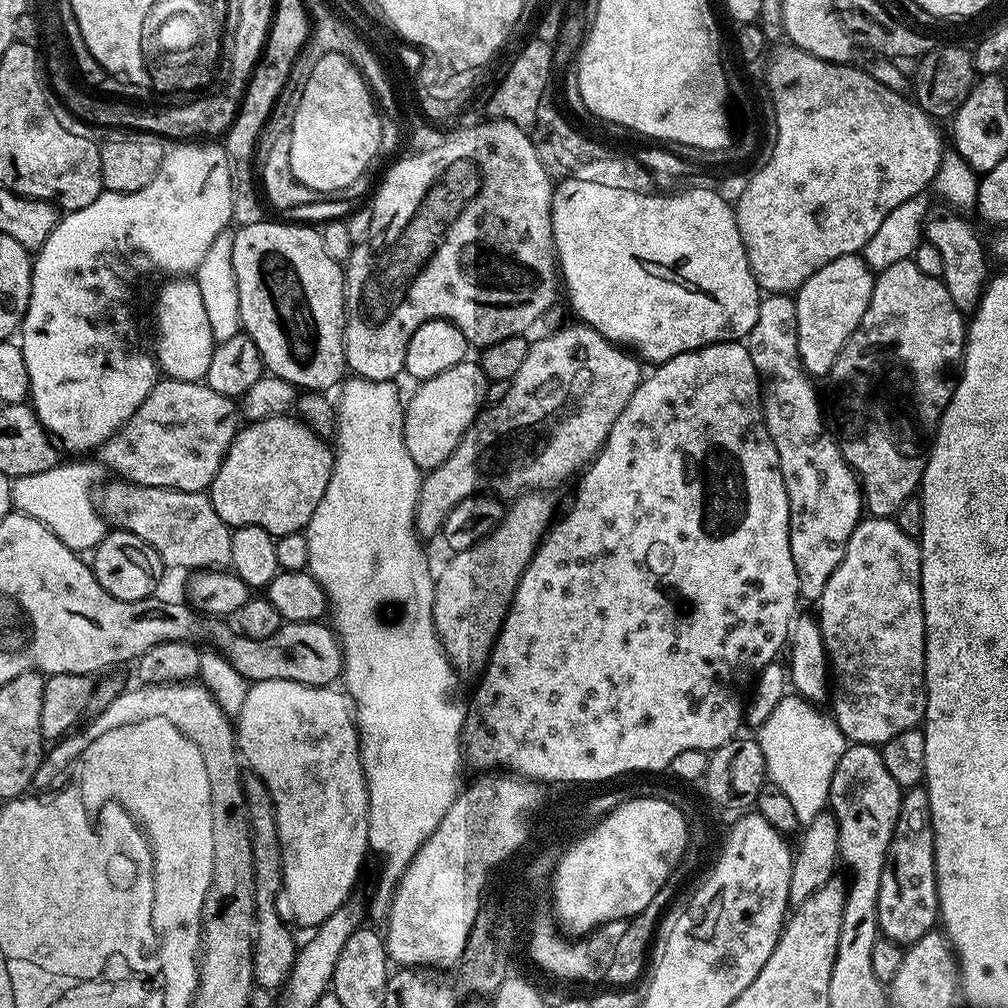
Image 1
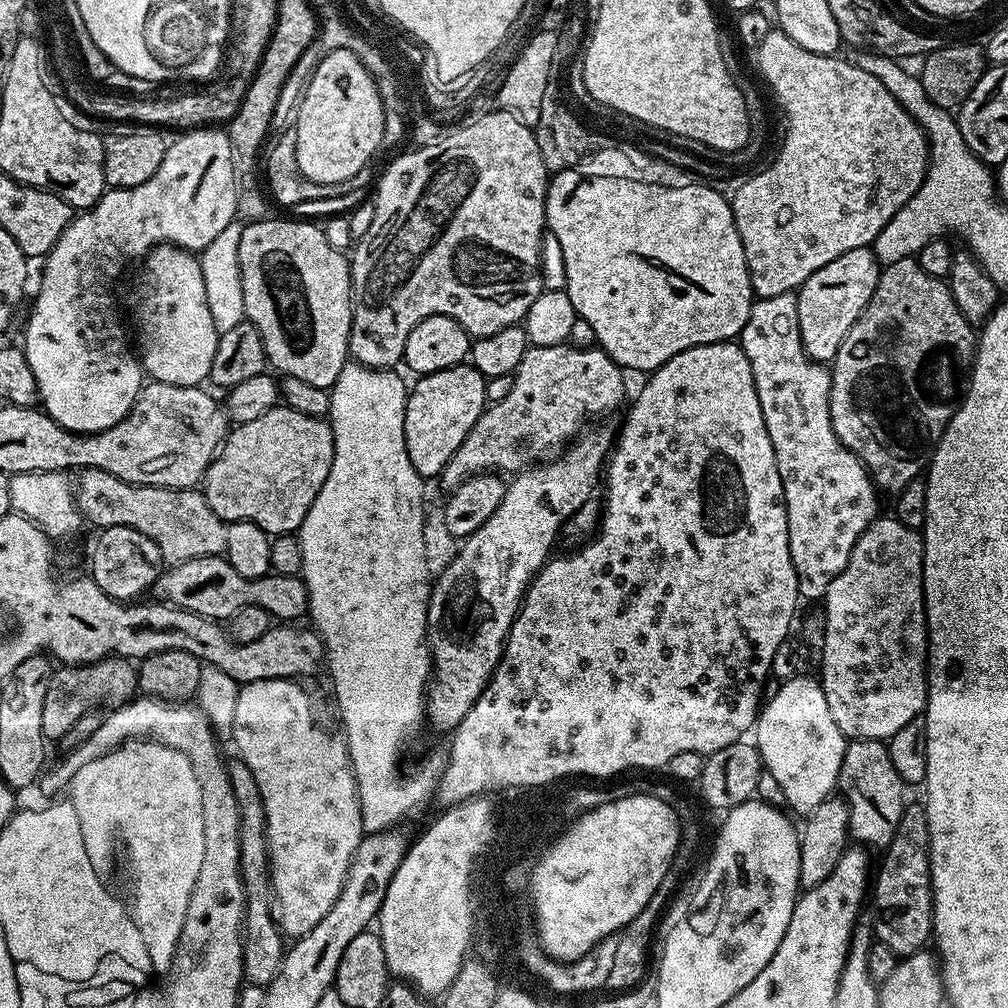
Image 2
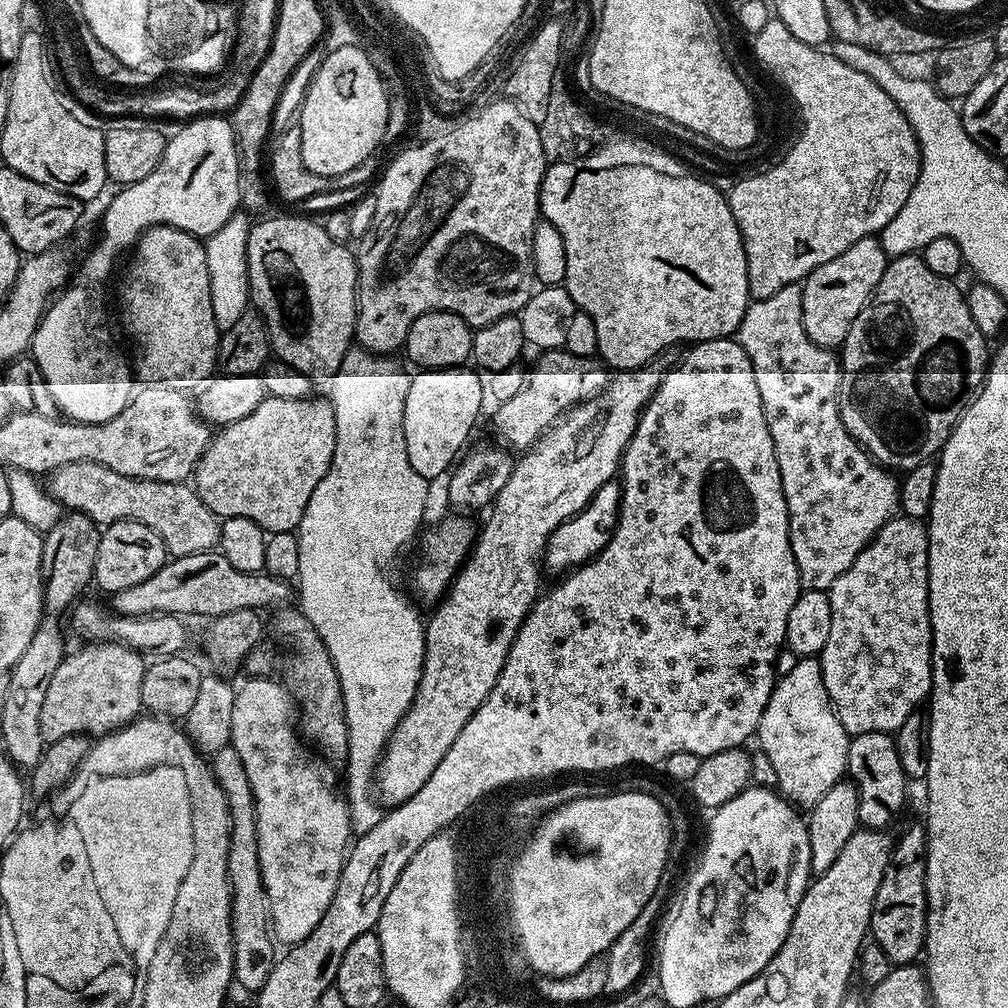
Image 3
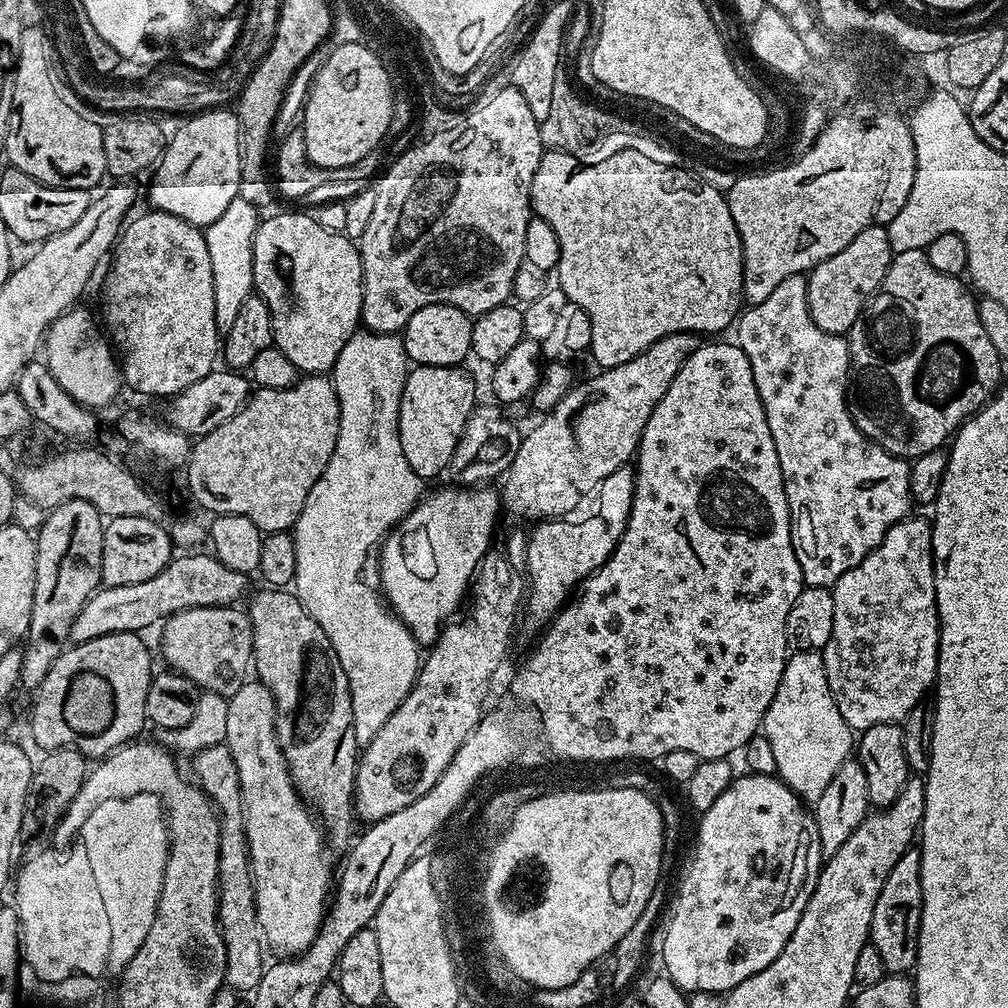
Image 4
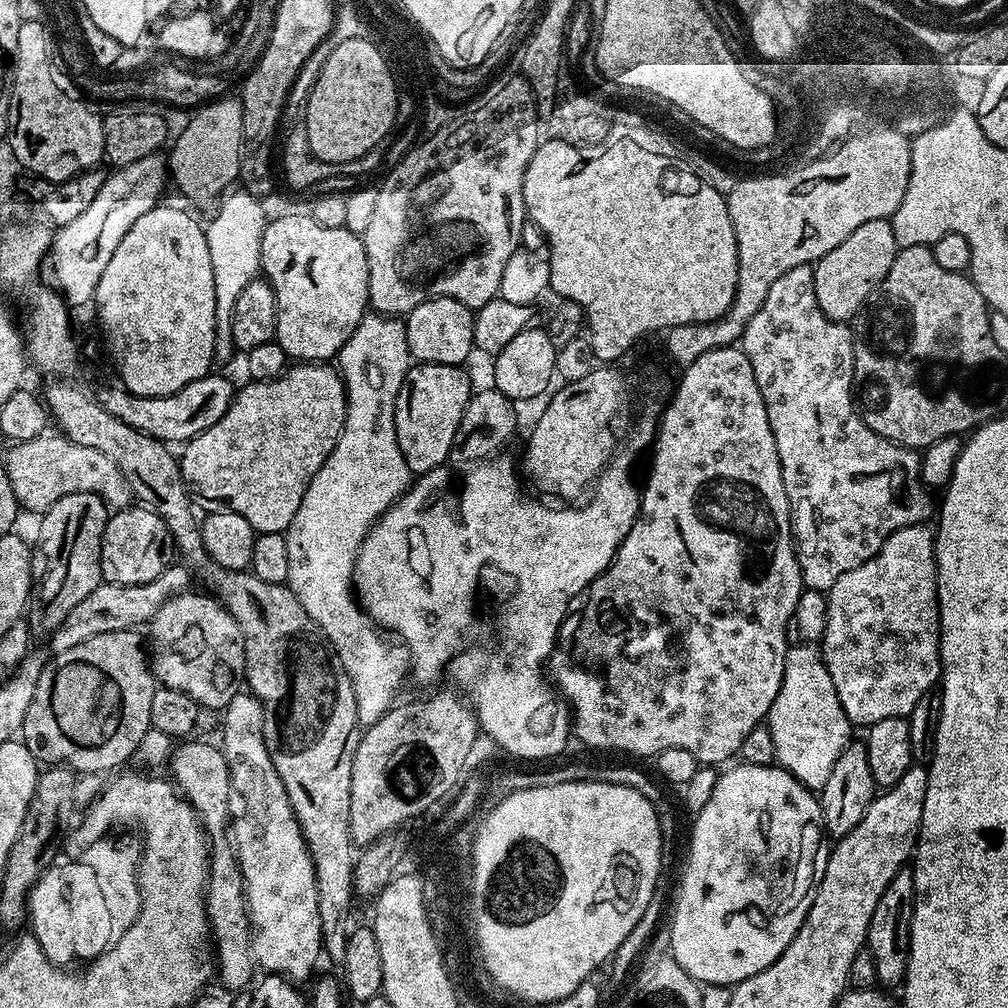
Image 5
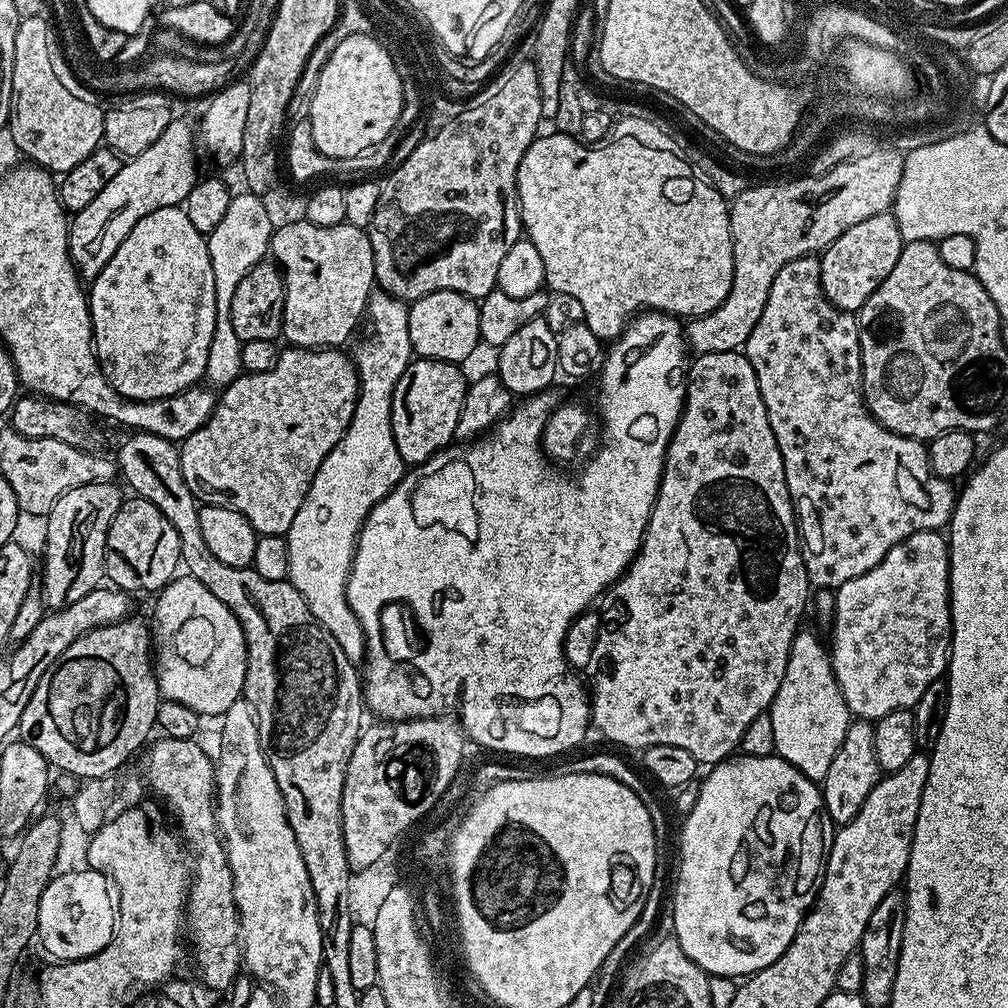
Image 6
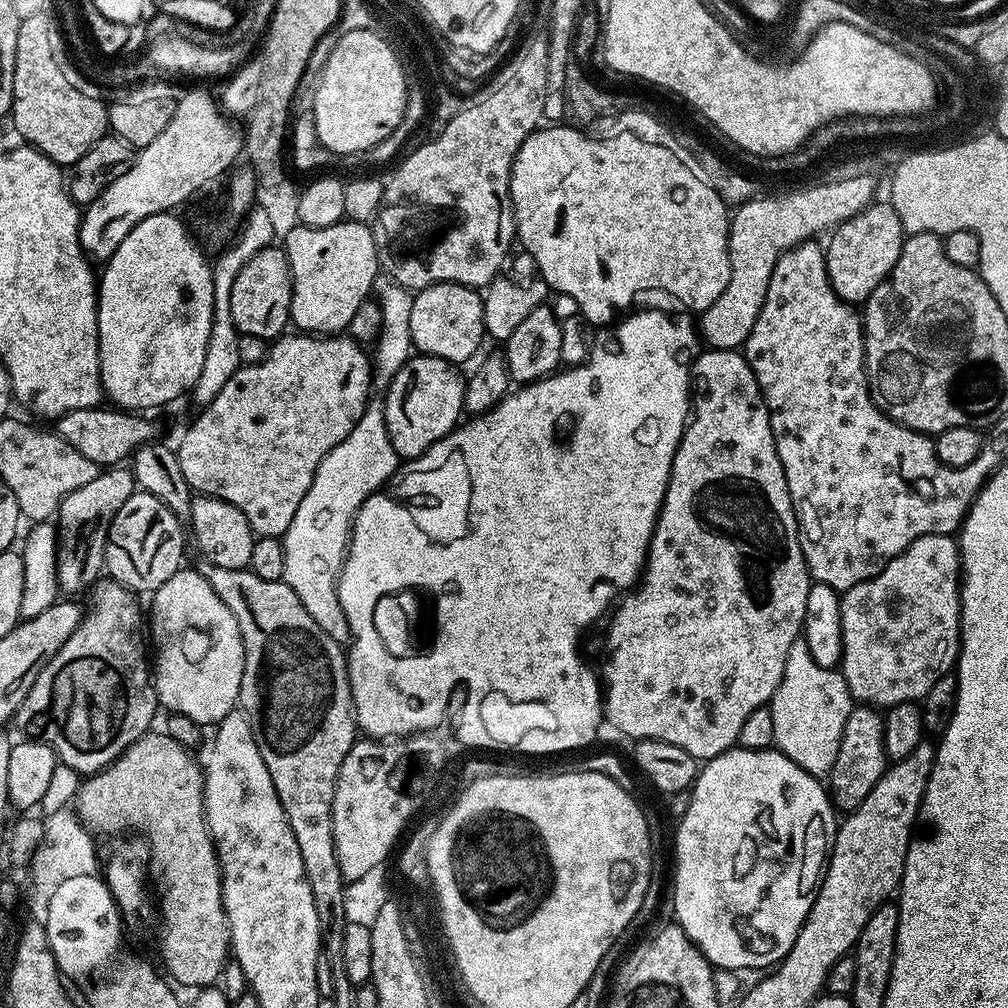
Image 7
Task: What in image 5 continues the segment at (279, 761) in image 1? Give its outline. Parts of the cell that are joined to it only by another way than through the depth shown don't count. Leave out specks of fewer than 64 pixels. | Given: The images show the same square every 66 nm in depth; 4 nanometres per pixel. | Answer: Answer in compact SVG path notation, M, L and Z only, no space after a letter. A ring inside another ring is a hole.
M241 690L237 696L230 698L230 702L222 710L222 716L224 716L224 741L222 741L222 747L224 757L228 763L228 769L230 770L230 790L232 791L232 797L230 798L230 839L236 853L236 861L242 870L244 898L248 902L248 918L252 921L254 933L252 938L252 955L255 963L259 967L261 964L265 968L263 970L265 973L282 976L284 979L293 982L301 982L300 980L306 979L308 975L311 977L317 971L317 969L315 970L316 959L322 956L320 919L318 918L318 886L316 885L312 859L308 853L306 842L302 838L302 830L294 818L294 810L290 806L290 798L286 798L286 786L282 786L282 778L278 778L278 770L274 770L274 762L270 762L270 754L266 750L266 742L264 741L264 711L258 702L258 698L247 690Z

